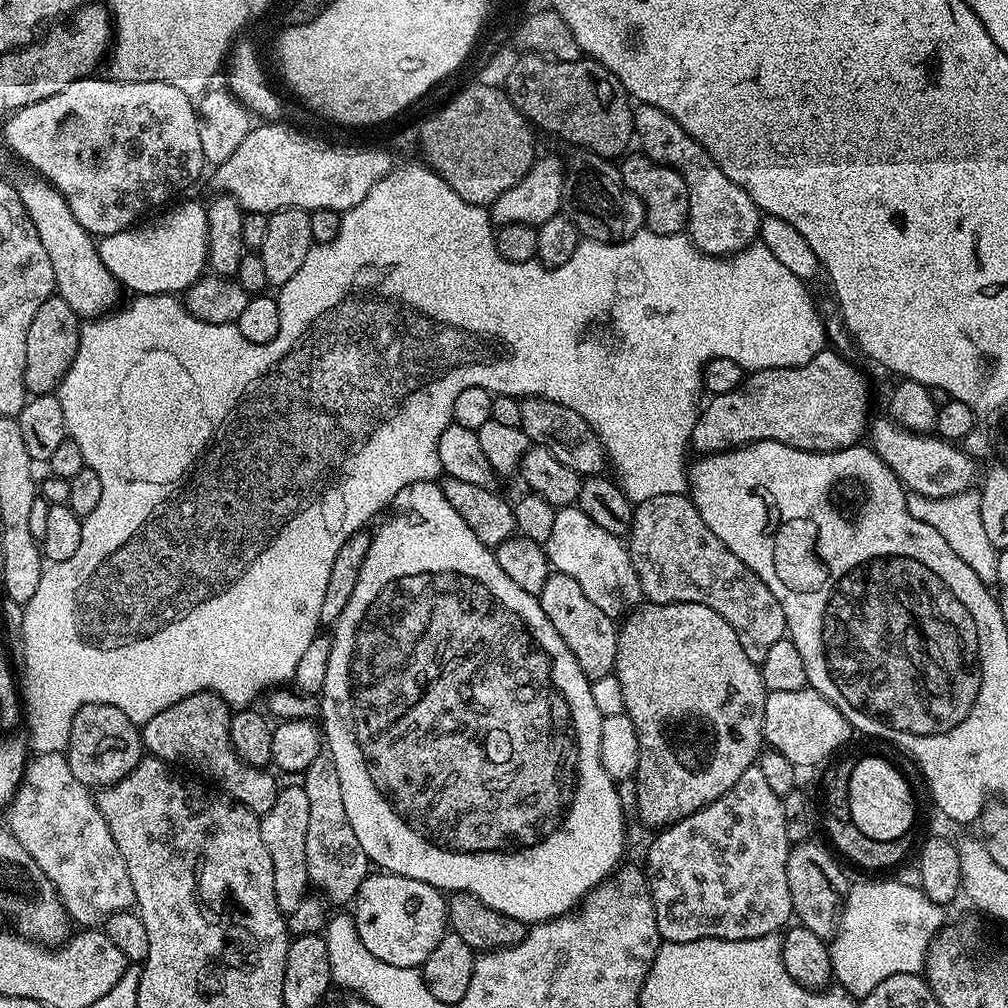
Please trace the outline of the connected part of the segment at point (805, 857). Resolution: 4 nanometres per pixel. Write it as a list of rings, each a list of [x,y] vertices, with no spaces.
[[[810,839],[789,847],[786,882],[790,886],[790,898],[795,919],[803,928],[811,930],[814,934],[818,934],[818,938],[828,942],[836,935],[850,880],[844,877],[844,872],[840,869],[841,861],[823,843],[821,843],[822,845],[816,843],[815,839]]]

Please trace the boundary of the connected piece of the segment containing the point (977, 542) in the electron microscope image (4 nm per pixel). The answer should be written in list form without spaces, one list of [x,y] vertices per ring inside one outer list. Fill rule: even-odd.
[[[976,490],[959,492],[946,498],[930,498],[914,492],[908,496],[908,509],[914,518],[926,522],[926,526],[934,526],[934,530],[950,542],[950,550],[954,550],[954,554],[958,554],[958,558],[962,558],[962,562],[966,562],[966,566],[970,566],[970,570],[974,570],[984,584],[992,586],[996,584],[1000,552],[990,542],[982,526],[979,502],[980,493]]]

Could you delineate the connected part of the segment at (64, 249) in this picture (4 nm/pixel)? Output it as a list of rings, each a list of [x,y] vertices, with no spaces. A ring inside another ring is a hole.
[[[27,175],[13,179],[12,185],[38,231],[38,238],[42,239],[46,254],[50,255],[57,295],[84,320],[95,319],[111,311],[117,305],[120,285],[102,262],[95,239],[74,217],[64,196],[55,187],[41,177]]]

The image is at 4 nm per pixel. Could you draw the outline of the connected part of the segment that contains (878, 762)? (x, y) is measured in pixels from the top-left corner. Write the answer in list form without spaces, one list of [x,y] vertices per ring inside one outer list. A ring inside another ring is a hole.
[[[860,756],[849,782],[850,820],[862,834],[879,840],[902,840],[916,820],[916,804],[908,780],[880,756]]]

